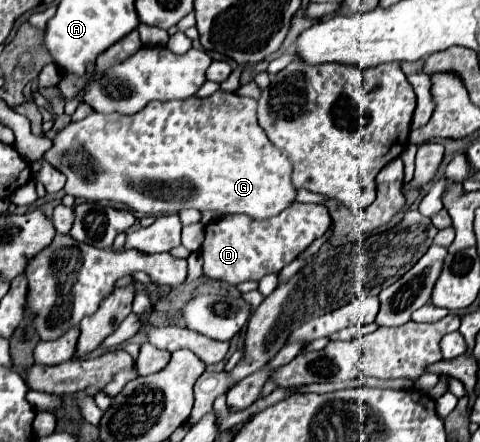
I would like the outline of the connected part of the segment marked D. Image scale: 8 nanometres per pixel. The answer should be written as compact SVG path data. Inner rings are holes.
M292 203L280 215L270 219L250 219L246 215L228 215L222 221L206 225L206 239L202 243L204 275L226 281L230 285L238 285L242 281L260 281L268 273L280 273L282 267L294 261L302 251L306 251L314 239L322 237L328 231L328 227L330 227L330 213L324 205Z

